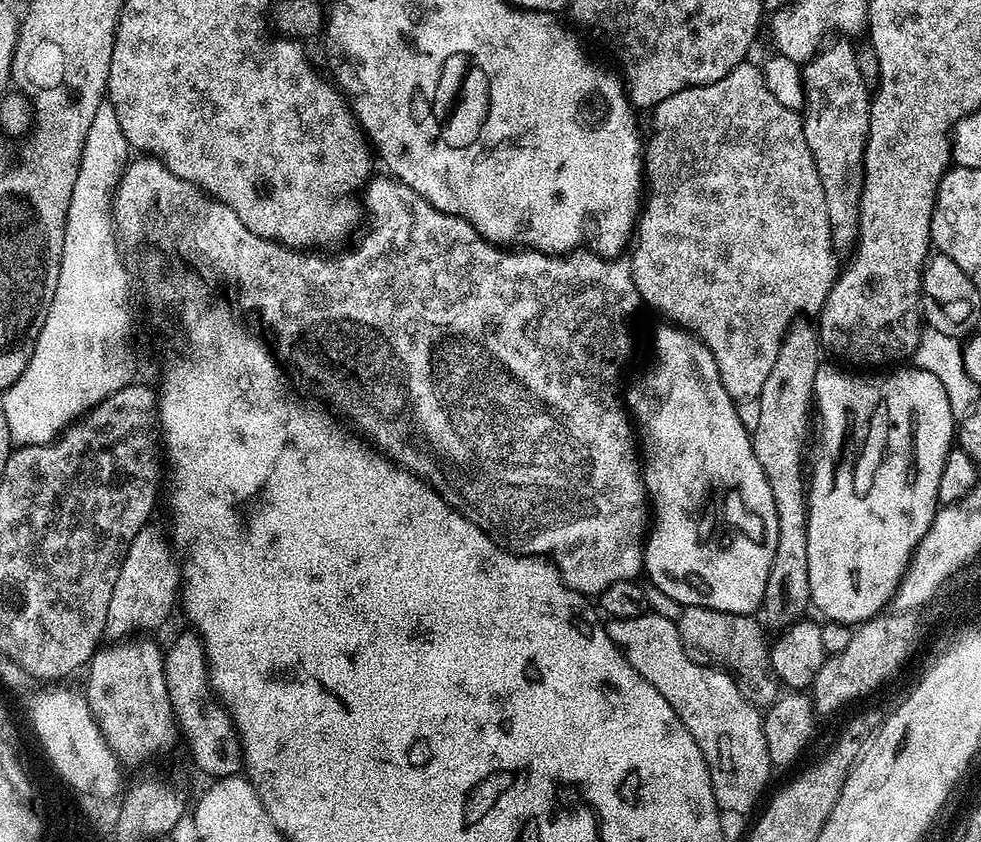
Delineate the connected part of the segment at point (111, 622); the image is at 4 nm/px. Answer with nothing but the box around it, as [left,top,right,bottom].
[104,526,182,638]

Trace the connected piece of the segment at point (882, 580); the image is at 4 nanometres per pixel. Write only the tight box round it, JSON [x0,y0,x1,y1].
[806,366,958,626]

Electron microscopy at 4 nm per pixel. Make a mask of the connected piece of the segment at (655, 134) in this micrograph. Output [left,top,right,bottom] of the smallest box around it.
[630,62,838,400]

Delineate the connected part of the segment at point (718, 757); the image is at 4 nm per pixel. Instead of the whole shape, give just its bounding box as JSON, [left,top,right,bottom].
[606,614,774,813]

